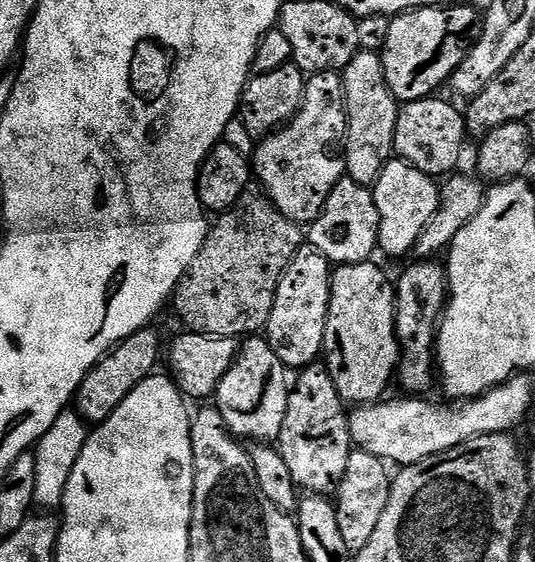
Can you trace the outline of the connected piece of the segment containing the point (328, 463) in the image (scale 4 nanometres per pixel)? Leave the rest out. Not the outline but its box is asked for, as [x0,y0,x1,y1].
[275,365,355,497]

